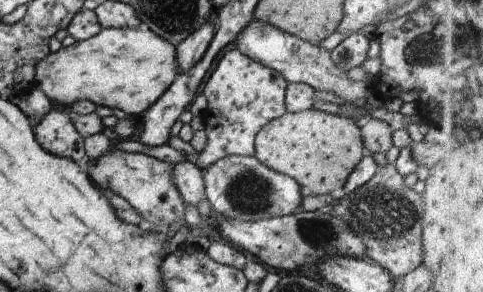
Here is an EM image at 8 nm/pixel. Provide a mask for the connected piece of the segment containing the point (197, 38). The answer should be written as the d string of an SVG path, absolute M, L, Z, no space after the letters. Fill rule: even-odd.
M211 17L199 30L195 30L191 36L187 36L181 44L176 46L180 73L189 72L189 69L203 58L209 43L213 40L216 27L216 19Z

